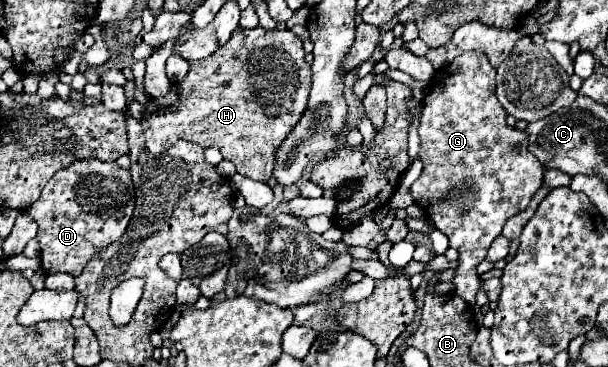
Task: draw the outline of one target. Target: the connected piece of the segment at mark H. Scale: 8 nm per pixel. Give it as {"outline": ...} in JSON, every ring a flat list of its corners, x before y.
{"outline":[[261,26,253,30,237,28,231,40,221,46,215,54,205,60,191,62,191,72,179,84,173,84,169,96,151,98,145,106,145,116,141,120,145,146,153,154,161,154,171,148,177,140,189,140,201,148,215,146,221,150,223,158,233,162,241,176,269,182,273,178,273,164,281,140,297,126,305,112,311,90,311,66,305,62,303,42,291,30,265,30]]}

